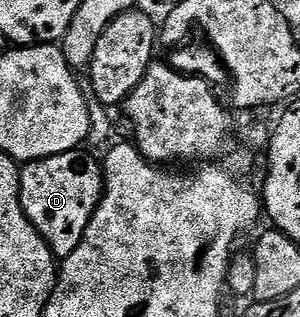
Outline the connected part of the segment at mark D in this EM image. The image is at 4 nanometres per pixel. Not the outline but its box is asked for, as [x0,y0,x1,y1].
[21,149,105,261]

